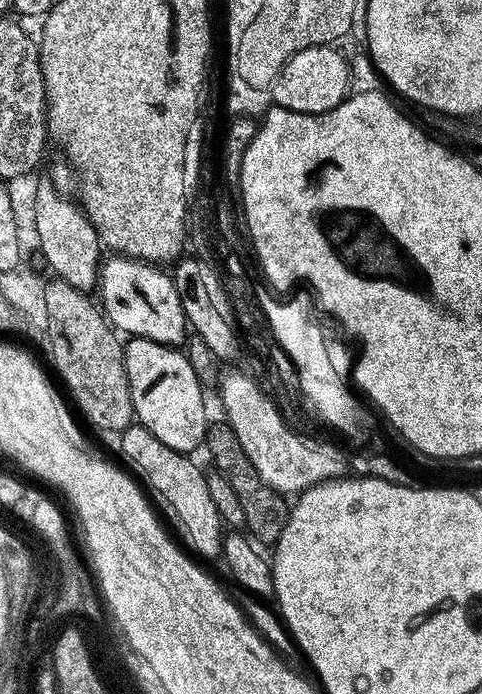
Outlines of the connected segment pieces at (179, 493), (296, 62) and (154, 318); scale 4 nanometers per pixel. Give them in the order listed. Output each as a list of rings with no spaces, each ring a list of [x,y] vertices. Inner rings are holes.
[[[133,422],[125,432],[119,433],[118,440],[120,456],[129,465],[124,464],[139,477],[143,487],[152,496],[154,494],[164,499],[169,514],[176,519],[176,524],[184,531],[185,538],[192,540],[191,551],[201,552],[204,556],[219,557],[222,552],[222,521],[207,489],[205,469],[199,468],[192,461],[191,455],[170,450],[166,442],[158,442],[158,438],[154,438],[154,434],[150,434],[150,430],[146,430],[138,422]]]
[[[316,45],[297,51],[283,67],[278,81],[270,88],[272,102],[291,112],[326,113],[334,109],[348,94],[348,64],[345,58],[331,45]]]
[[[119,254],[105,259],[100,273],[98,293],[104,299],[102,311],[109,324],[132,338],[147,338],[169,346],[180,346],[186,332],[186,317],[173,277],[159,272],[157,265]]]

